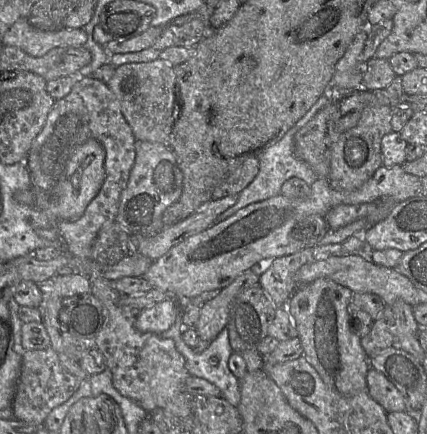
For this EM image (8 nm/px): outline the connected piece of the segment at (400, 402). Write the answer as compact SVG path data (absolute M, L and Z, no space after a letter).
M370 368L366 376L366 383L366 392L386 412L407 411L403 395L385 375Z

